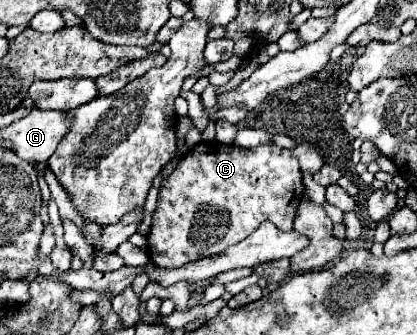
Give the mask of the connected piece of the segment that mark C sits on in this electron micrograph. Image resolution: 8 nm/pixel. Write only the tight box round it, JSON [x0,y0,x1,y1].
[148,141,302,267]

